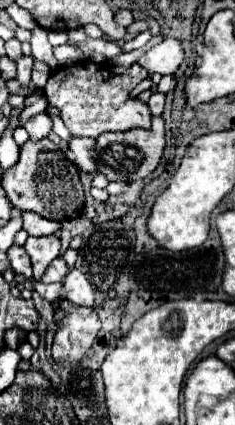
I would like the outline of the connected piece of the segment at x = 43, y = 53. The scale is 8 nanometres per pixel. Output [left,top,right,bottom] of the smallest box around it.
[32,28,58,70]

